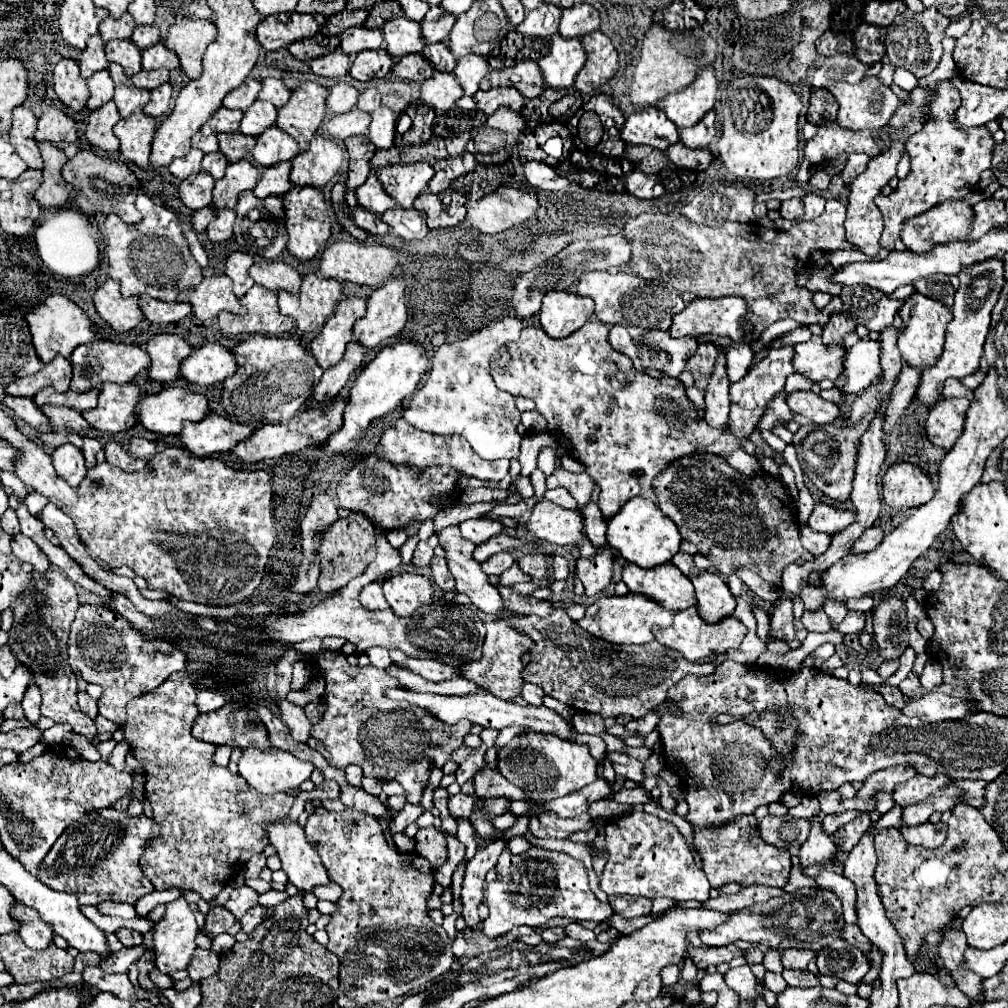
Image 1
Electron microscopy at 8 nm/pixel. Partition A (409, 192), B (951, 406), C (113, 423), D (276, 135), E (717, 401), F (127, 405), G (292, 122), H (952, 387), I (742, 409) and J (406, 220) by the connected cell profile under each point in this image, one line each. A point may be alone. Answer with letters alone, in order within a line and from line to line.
A
B
C F
D
E
G
H
I
J

